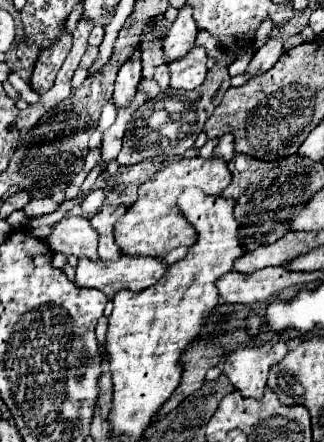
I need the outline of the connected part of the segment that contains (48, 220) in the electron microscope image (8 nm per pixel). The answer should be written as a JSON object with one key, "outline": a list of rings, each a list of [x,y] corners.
{"outline":[[[76,199],[65,201],[54,212],[31,218],[30,228],[32,229],[32,235],[40,239],[46,239],[51,233],[53,226],[65,216],[76,202]]]}

